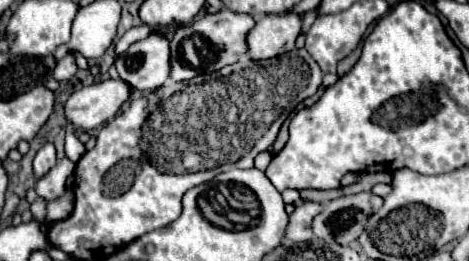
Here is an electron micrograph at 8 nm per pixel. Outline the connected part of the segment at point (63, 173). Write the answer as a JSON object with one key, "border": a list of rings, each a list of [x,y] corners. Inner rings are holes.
{"border":[[[67,157],[63,158],[40,179],[36,179],[36,193],[44,199],[52,199],[52,197],[60,197],[60,193],[64,193],[64,185],[66,178],[74,174],[76,164]]]}

